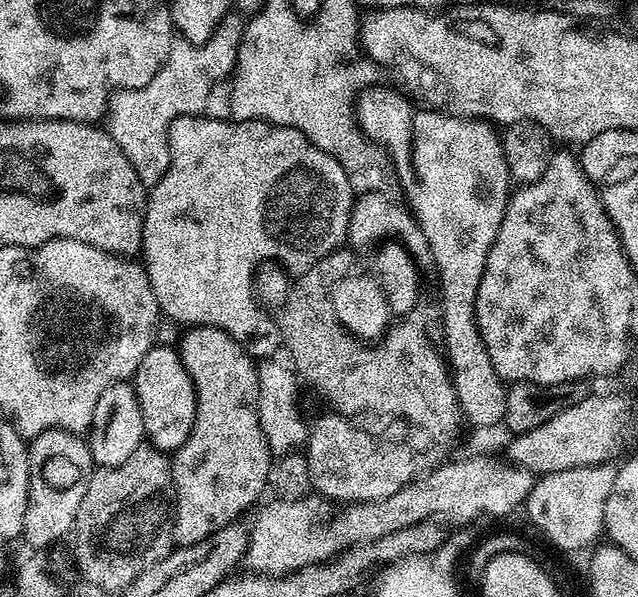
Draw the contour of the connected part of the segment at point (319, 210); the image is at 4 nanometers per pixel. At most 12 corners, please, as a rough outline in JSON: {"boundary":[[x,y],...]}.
{"boundary":[[179,116],[141,263],[160,313],[280,351],[256,299],[344,247],[301,130]]}

